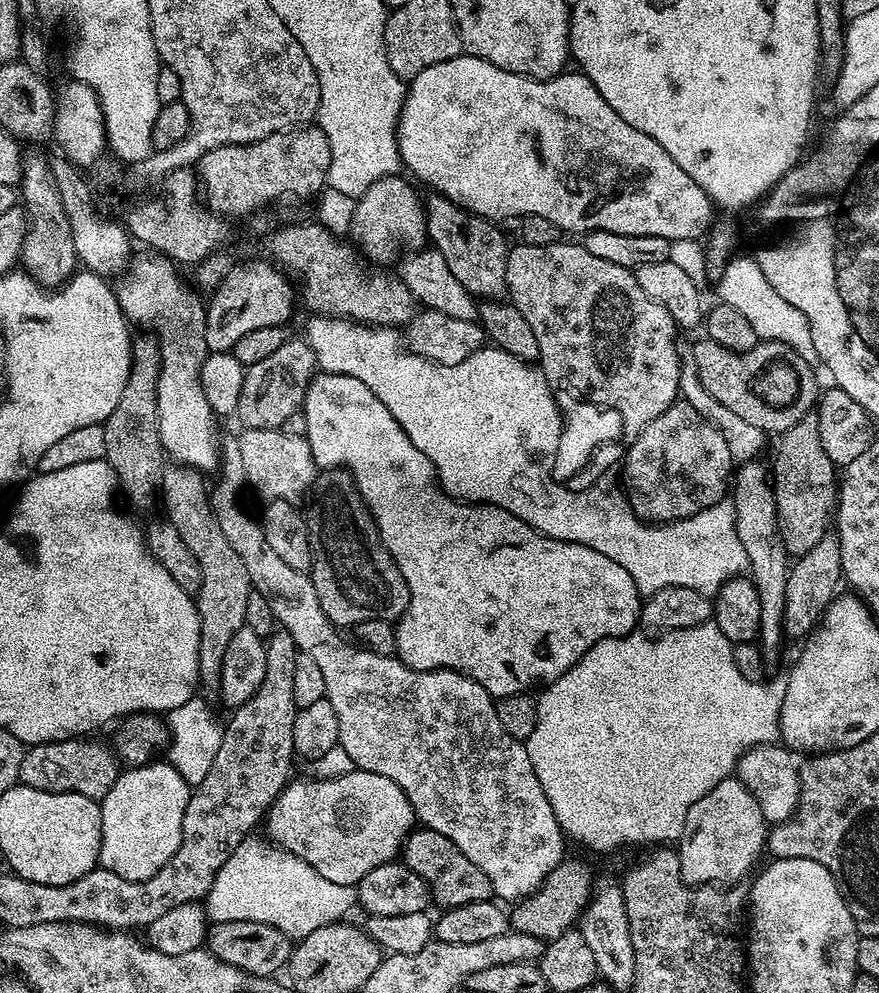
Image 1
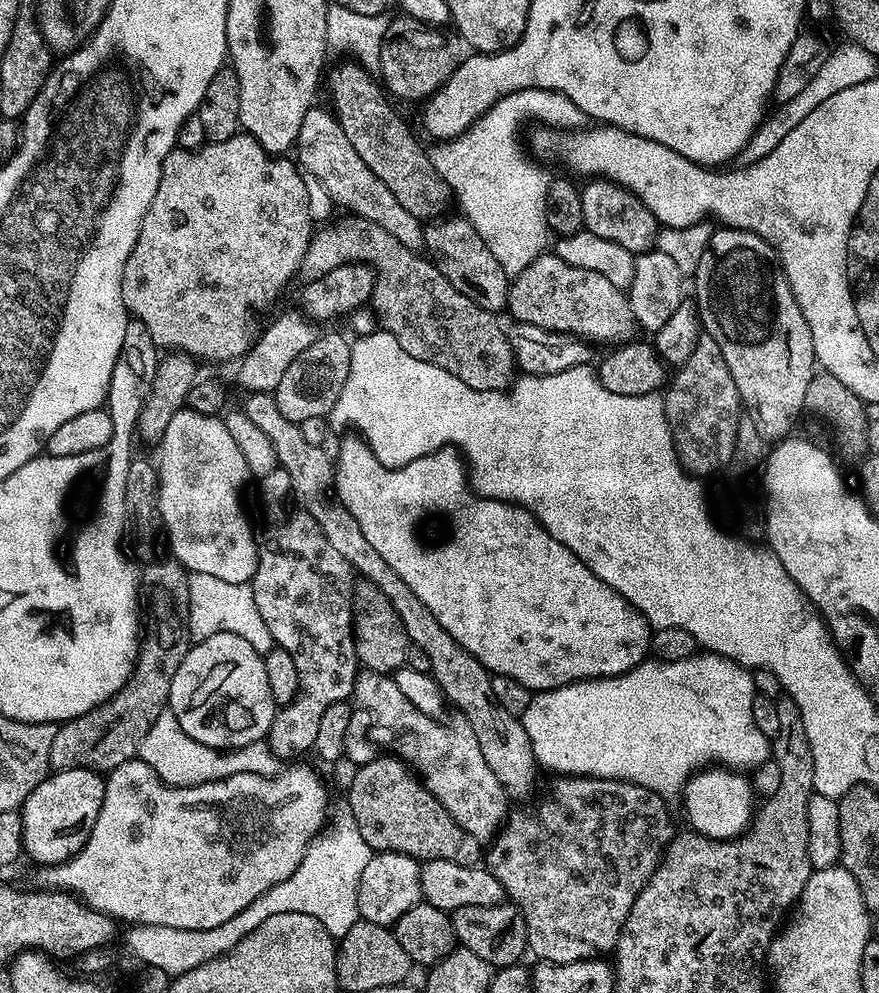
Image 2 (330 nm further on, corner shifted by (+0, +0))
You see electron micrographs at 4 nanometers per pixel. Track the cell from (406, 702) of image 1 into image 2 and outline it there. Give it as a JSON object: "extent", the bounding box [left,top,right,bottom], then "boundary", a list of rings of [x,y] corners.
{"extent":[354,671,510,842],"boundary":[[[361,671],[356,677],[354,700],[359,707],[371,710],[375,723],[379,727],[381,724],[392,739],[391,751],[422,778],[423,784],[446,806],[462,830],[482,842],[491,841],[504,822],[510,803],[498,778],[494,778],[494,770],[486,766],[476,739],[463,731],[451,732],[437,719],[420,712],[402,694],[395,679],[383,672]]]}

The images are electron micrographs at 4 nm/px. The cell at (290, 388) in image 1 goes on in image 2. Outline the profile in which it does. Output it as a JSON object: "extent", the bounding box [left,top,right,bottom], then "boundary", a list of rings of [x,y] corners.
{"extent":[274,331,352,425],"boundary":[[[325,331],[320,334],[282,374],[282,380],[274,391],[278,410],[282,410],[282,414],[286,414],[290,422],[299,425],[306,422],[306,418],[328,416],[342,394],[342,386],[346,386],[351,357],[352,345],[349,337],[344,337],[340,332]]]}

